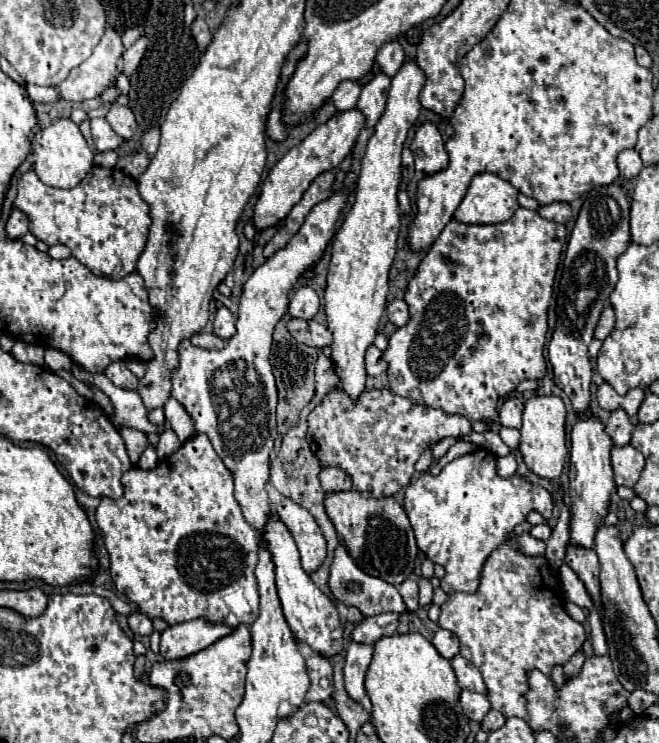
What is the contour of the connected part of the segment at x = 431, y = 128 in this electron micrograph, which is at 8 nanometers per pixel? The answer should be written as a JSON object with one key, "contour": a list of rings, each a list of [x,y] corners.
{"contour":[[[425,122],[417,130],[409,148],[415,156],[415,168],[427,176],[443,170],[449,162],[449,156],[443,146],[443,138],[441,138],[437,126],[431,122]]]}

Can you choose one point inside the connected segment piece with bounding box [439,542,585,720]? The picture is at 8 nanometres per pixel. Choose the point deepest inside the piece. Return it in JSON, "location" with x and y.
{"location":[516,621]}

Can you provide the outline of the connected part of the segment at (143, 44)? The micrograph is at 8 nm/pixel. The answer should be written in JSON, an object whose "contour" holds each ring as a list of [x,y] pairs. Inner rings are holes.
{"contour":[[[139,38],[129,50],[125,50],[125,60],[123,60],[123,74],[133,74],[135,72],[135,68],[139,66],[139,62],[141,62],[141,58],[143,58],[143,54],[145,54],[145,50],[147,50],[147,44],[149,44],[149,40],[147,38]]]}

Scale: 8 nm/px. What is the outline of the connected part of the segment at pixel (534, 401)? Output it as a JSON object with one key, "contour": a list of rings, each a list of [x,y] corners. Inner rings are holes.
{"contour":[[[533,396],[525,402],[519,450],[527,466],[541,478],[557,480],[561,476],[567,458],[567,446],[565,446],[565,404],[559,396]]]}

